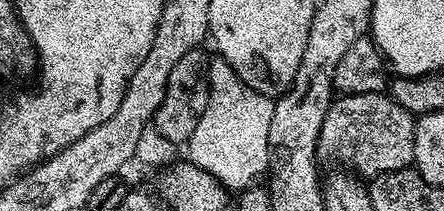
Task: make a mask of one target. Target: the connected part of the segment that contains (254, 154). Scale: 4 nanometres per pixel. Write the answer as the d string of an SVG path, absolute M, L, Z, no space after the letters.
M219 55L208 62L208 86L210 99L194 135L186 142L187 160L202 171L214 175L229 191L243 191L253 184L259 173L267 174L270 169L270 121L274 119L273 98L262 95L246 85Z

